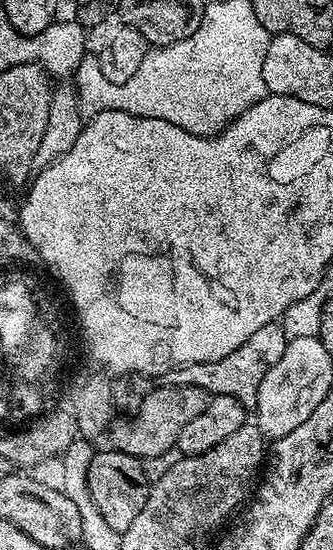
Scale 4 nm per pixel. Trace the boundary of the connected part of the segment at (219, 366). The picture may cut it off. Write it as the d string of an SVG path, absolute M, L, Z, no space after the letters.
M268 325L257 329L257 333L253 333L253 337L249 337L249 341L228 349L225 357L221 357L217 361L192 364L193 373L189 379L190 386L199 387L202 391L207 392L208 396L233 397L237 401L241 401L243 407L254 408L261 381L267 377L269 369L273 365L277 365L277 361L283 356L284 339L277 328L278 326Z

